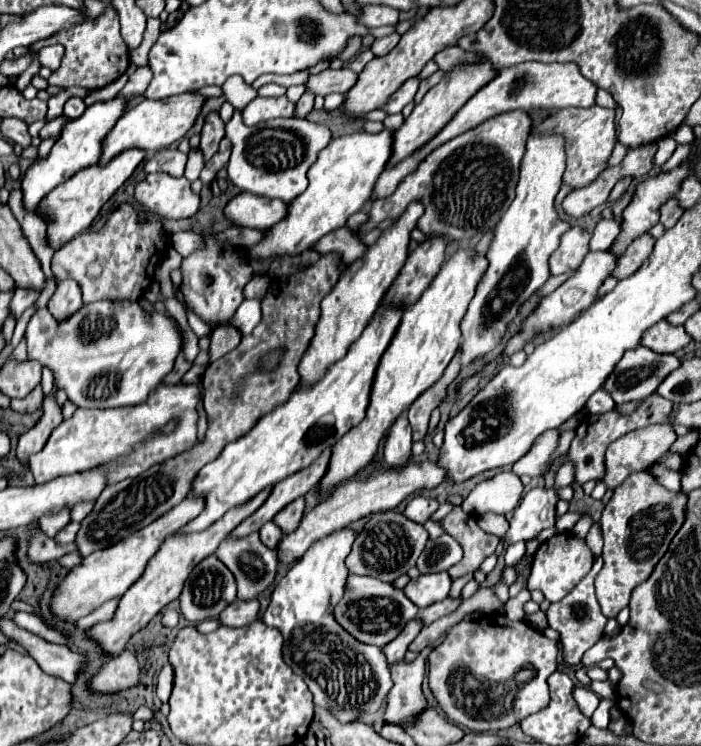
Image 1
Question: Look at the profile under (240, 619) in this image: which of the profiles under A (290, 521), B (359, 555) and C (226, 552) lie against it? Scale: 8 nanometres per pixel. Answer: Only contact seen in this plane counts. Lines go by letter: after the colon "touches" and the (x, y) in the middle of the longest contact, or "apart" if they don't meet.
A: apart
B: apart
C: touches (246, 599)

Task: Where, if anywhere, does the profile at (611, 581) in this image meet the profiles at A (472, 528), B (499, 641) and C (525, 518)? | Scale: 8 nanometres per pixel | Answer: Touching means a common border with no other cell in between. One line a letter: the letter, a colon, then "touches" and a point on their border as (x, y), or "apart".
A: apart
B: apart
C: apart

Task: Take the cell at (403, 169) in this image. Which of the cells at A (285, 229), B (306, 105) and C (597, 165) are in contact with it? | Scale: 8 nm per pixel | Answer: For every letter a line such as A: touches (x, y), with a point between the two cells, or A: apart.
A: touches (375, 183)
B: apart
C: touches (574, 107)

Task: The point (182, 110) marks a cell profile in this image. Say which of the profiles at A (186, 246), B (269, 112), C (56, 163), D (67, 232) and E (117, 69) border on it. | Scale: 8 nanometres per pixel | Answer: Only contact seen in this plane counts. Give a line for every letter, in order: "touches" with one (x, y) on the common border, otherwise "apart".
A: apart
B: apart
C: touches (111, 129)
D: touches (122, 152)
E: apart

